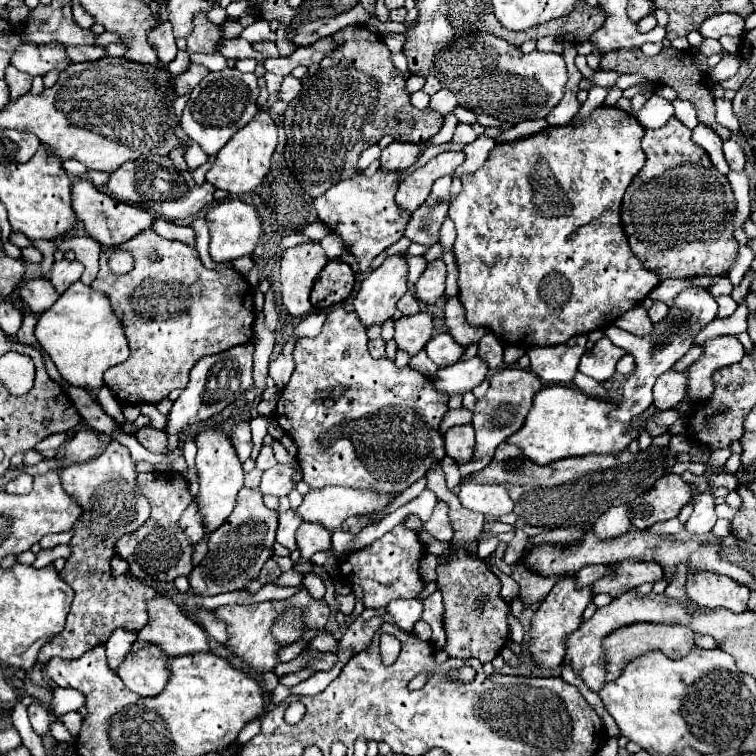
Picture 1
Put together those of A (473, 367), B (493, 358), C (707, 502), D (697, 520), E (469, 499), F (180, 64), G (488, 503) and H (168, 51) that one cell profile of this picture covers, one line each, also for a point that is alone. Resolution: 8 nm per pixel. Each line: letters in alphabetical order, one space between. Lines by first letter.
A
B
C D
E G
F
H

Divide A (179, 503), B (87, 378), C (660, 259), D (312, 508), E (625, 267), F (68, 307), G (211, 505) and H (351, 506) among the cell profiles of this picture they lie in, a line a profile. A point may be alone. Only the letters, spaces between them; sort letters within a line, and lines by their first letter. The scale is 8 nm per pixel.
A
B F
C
D H
E
G

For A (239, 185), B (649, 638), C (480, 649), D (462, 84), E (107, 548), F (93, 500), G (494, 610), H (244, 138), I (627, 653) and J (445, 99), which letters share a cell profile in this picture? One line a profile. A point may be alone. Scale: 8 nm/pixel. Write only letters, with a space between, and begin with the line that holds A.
A H
B I
C G
D
E F
J

